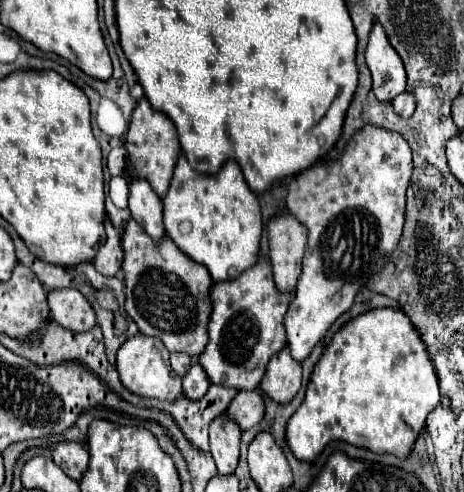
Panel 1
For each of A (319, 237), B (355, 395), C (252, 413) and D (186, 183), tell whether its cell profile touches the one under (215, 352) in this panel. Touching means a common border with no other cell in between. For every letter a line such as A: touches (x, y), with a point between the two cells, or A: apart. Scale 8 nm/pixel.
A: touches (285, 318)
B: apart
C: touches (249, 389)
D: touches (239, 272)

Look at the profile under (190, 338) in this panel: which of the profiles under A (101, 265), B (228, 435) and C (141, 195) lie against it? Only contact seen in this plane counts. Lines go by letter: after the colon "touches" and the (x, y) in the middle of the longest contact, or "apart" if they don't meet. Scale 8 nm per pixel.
A: touches (122, 253)
B: apart
C: touches (142, 227)

